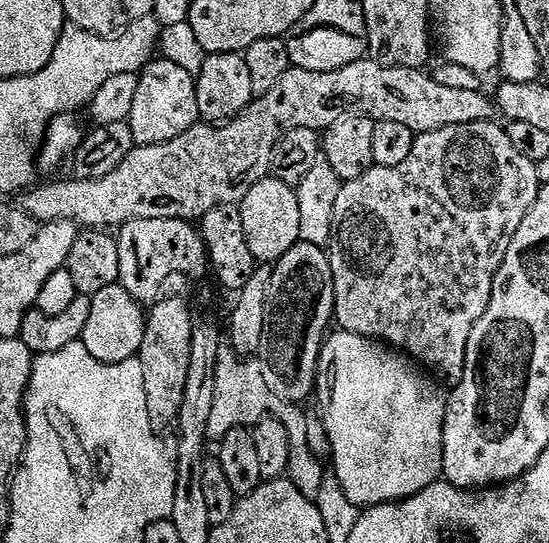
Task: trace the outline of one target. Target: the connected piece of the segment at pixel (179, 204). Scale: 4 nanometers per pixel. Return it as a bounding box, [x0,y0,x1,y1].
[21,60,403,228]

